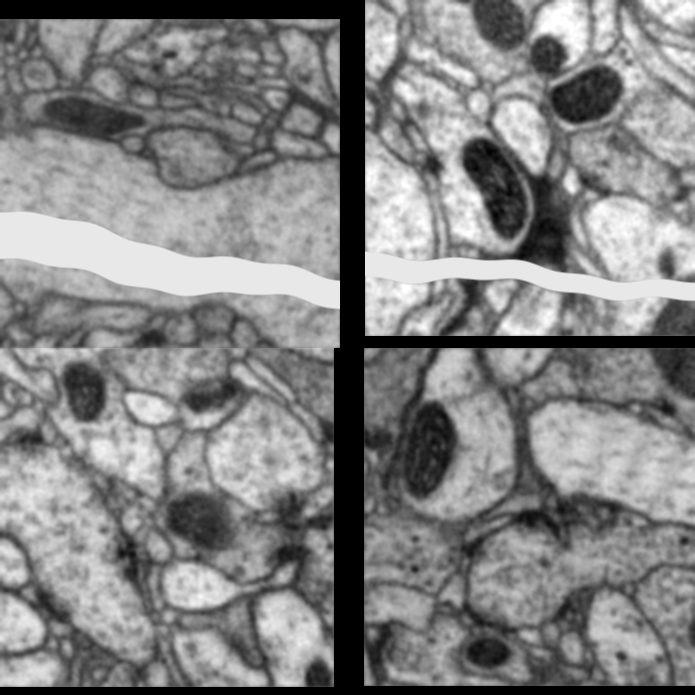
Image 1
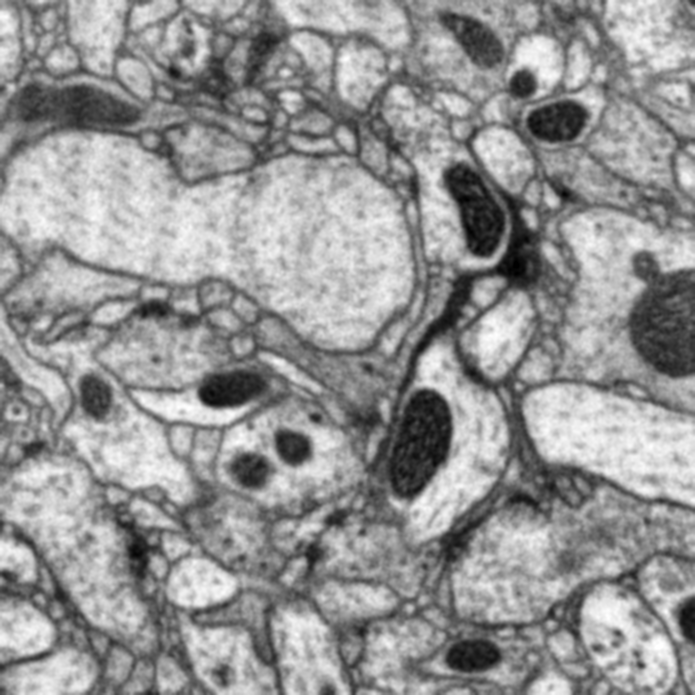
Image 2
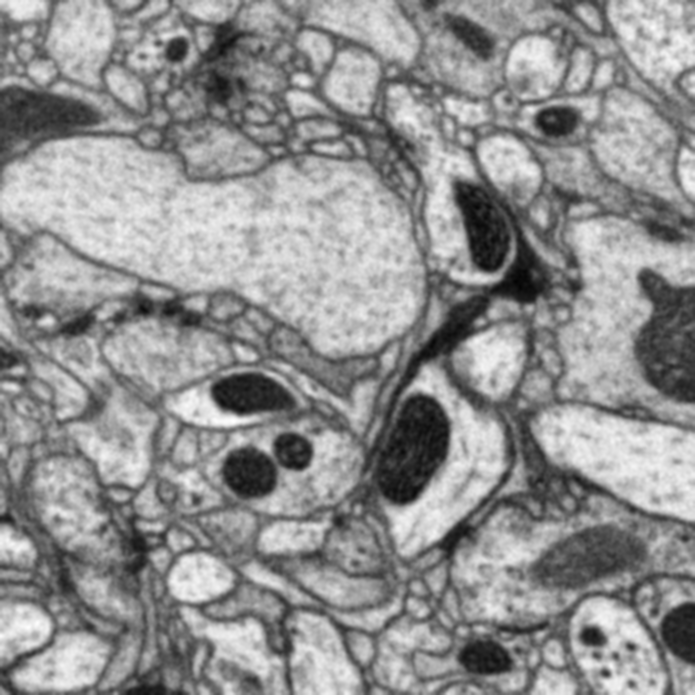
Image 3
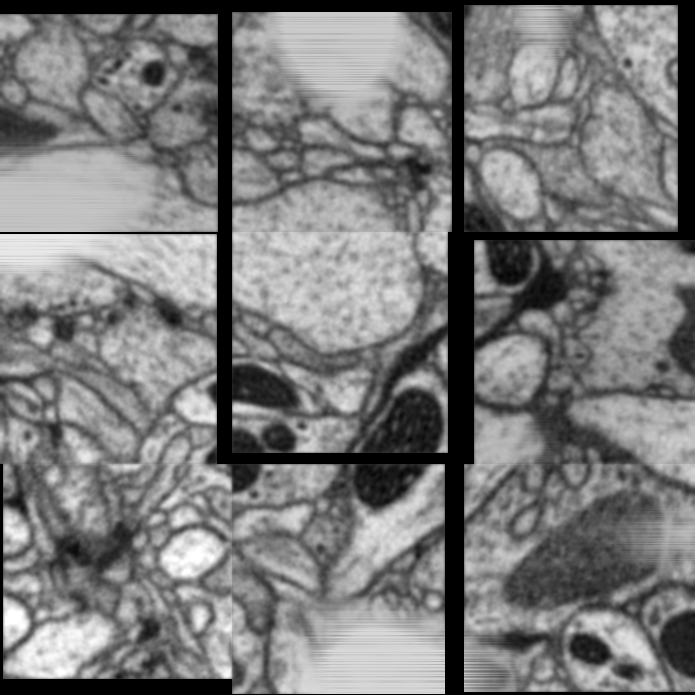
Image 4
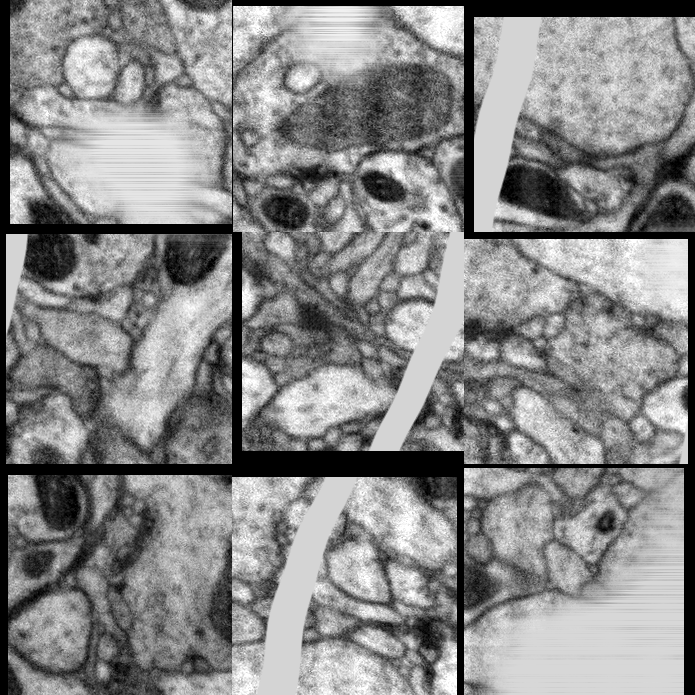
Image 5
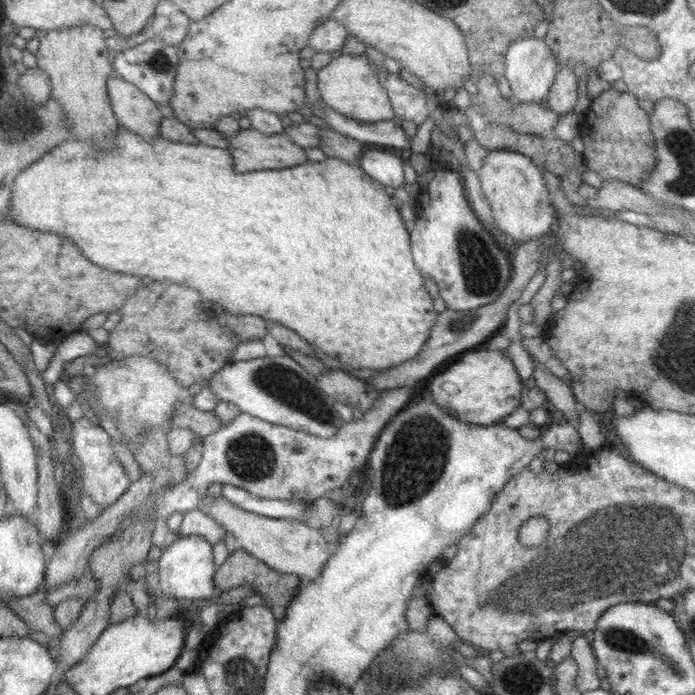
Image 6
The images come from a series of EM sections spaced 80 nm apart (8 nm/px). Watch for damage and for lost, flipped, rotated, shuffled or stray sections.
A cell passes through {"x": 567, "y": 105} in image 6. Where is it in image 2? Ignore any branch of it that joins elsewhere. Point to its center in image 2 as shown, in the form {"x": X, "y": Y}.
{"x": 579, "y": 60}

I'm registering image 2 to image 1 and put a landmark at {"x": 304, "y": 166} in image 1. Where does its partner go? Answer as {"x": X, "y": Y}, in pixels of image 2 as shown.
{"x": 303, "y": 160}

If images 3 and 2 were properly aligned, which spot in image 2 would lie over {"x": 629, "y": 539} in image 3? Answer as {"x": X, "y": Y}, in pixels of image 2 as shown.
{"x": 631, "y": 524}

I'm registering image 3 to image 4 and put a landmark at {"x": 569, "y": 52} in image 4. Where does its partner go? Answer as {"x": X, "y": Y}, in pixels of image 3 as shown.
{"x": 577, "y": 53}

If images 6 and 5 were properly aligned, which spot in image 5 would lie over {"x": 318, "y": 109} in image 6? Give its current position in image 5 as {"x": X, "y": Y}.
{"x": 326, "y": 594}

